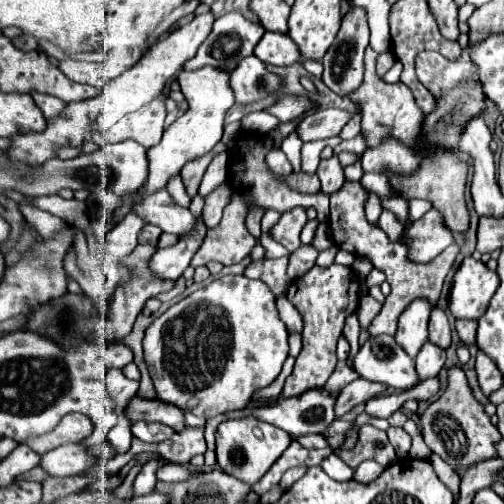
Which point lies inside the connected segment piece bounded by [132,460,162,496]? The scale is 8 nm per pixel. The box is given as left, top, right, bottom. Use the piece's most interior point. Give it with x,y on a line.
145,481

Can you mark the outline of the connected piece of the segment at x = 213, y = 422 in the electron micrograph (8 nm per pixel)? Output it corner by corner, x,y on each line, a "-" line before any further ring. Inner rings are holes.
314,388
314,390
308,390
308,392
300,394
300,396
284,398
284,400
280,400
278,404
268,406
268,408
245,408
243,410
229,411
224,414
219,414
206,422
204,436
207,448
215,450
215,434
218,425
225,420
233,418
253,416
254,418
258,418
258,420
264,420
264,422
272,424
272,426
282,428
282,430
288,432
292,438
298,438
298,436
304,436
304,434
320,434
320,432
324,432
324,430
336,420
336,414
334,414
334,402
336,402
336,400
334,400
334,396
328,394
328,390
324,390
324,388

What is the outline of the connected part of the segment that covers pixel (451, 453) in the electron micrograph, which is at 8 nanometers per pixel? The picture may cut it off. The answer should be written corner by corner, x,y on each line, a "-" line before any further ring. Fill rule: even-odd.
462,366
448,368
448,382
444,392
430,402
420,422
424,428
424,442
428,444
428,448
434,454
442,456
452,468
470,466
496,456
494,442
502,438
498,428
490,422
490,416
484,412
484,404
474,398

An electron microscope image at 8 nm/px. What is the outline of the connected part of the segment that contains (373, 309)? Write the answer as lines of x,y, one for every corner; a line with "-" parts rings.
362,296
360,298
360,306
358,306
358,310
356,310
356,316
358,316
358,320
360,320
360,326
362,328
368,328
368,324
372,322
372,318
380,312
380,304
376,302
376,300
370,300
370,306
366,306
366,296

